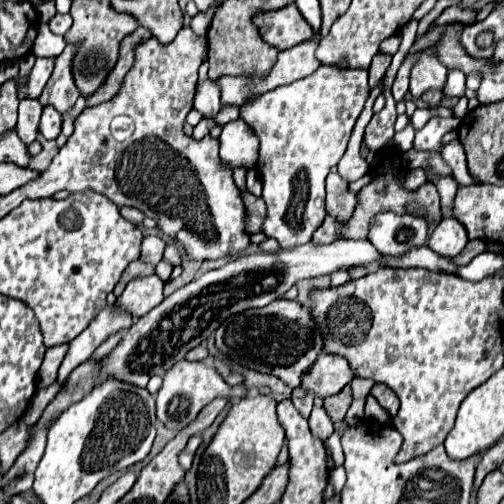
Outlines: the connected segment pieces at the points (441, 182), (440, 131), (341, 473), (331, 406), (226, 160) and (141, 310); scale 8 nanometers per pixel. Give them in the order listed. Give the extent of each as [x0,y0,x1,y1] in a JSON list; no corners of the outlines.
[[434,176,458,217],[413,116,459,150],[329,468,345,492],[325,384,353,422],[219,118,259,168],[113,274,164,318]]

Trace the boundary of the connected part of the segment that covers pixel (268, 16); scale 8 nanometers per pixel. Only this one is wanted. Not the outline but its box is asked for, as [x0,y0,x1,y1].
[253,4,313,50]

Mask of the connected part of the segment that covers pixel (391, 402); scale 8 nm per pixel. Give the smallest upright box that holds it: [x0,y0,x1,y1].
[371,384,399,416]

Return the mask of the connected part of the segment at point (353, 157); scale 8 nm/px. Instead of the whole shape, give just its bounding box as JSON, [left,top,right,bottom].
[337,80,383,182]

